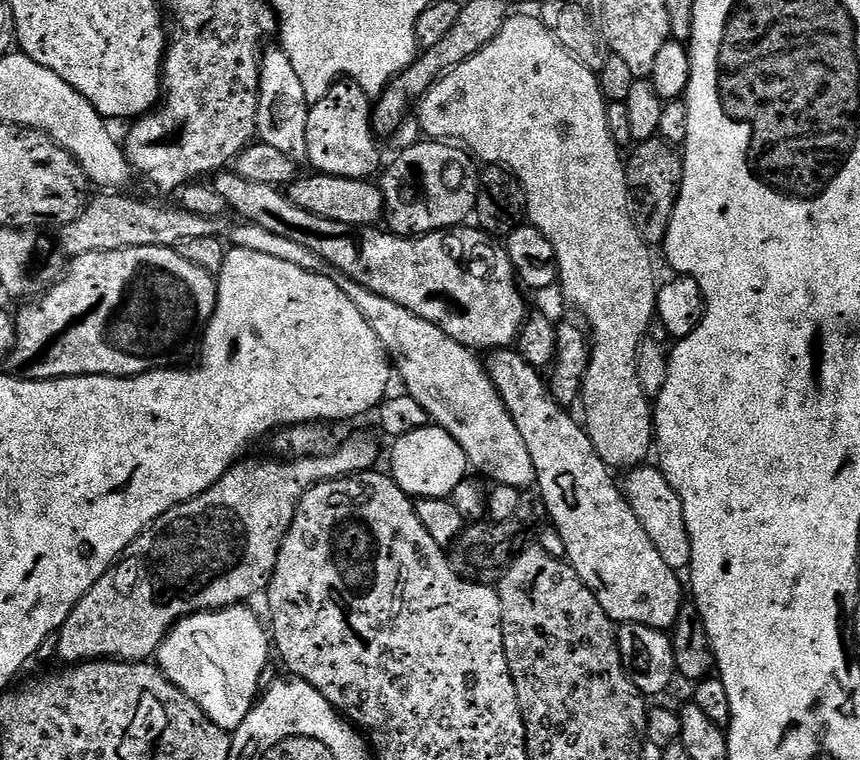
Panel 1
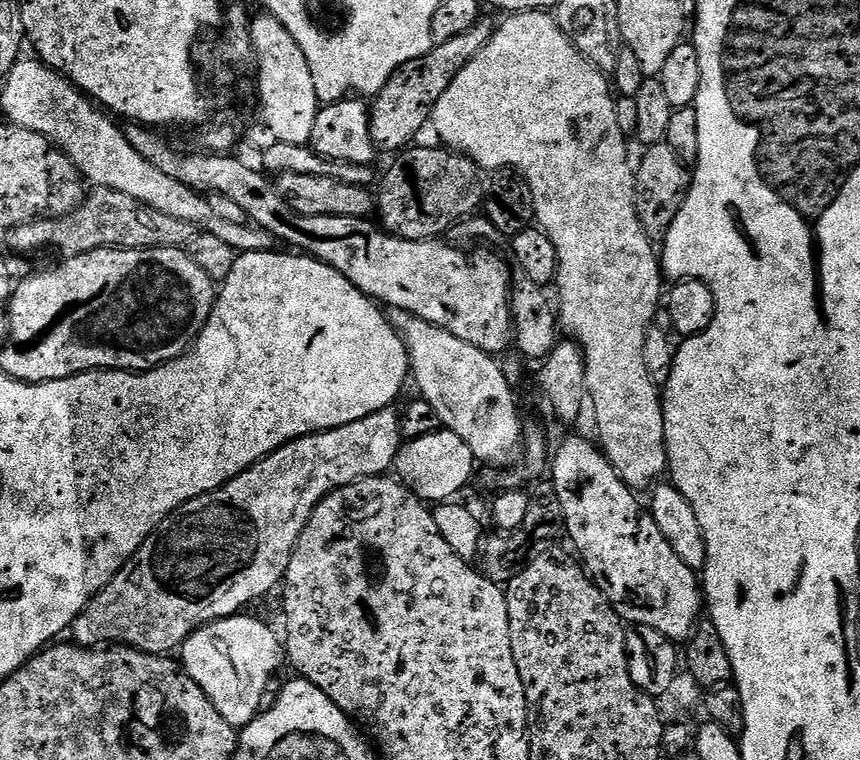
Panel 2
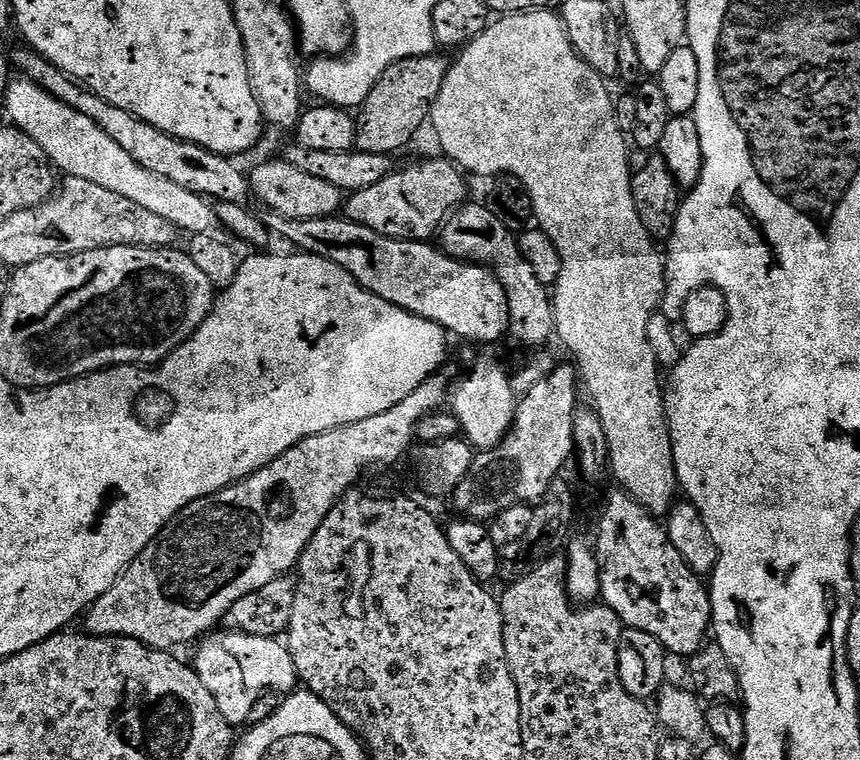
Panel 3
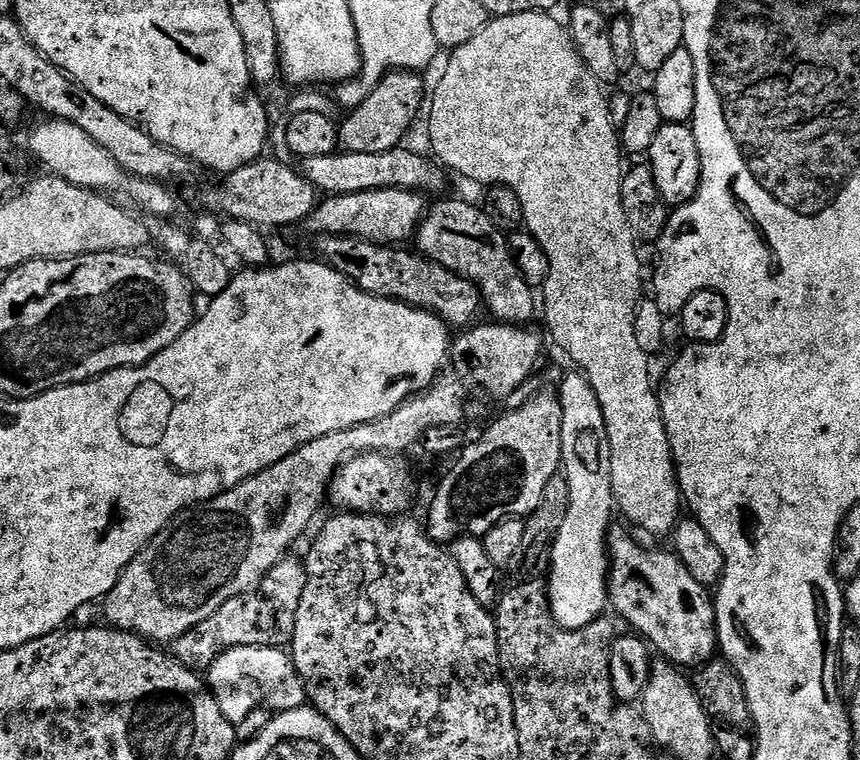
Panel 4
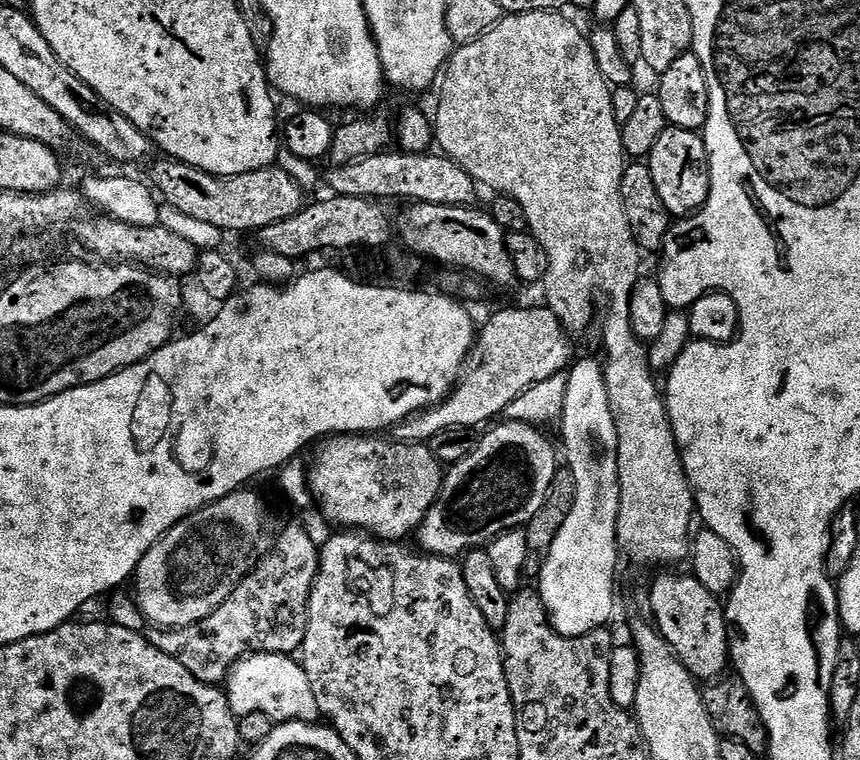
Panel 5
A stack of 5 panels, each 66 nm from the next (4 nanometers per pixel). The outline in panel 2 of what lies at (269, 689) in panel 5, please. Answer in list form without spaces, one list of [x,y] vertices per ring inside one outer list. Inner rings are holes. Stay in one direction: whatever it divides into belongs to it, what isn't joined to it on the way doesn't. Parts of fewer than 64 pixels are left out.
[[[249,614],[228,616],[225,620],[215,620],[188,635],[188,639],[178,649],[178,660],[182,671],[191,678],[196,685],[214,702],[218,714],[226,718],[232,727],[243,730],[258,714],[258,701],[262,690],[266,690],[266,682],[270,682],[277,675],[282,660],[282,640],[275,636],[260,620],[255,620]]]

